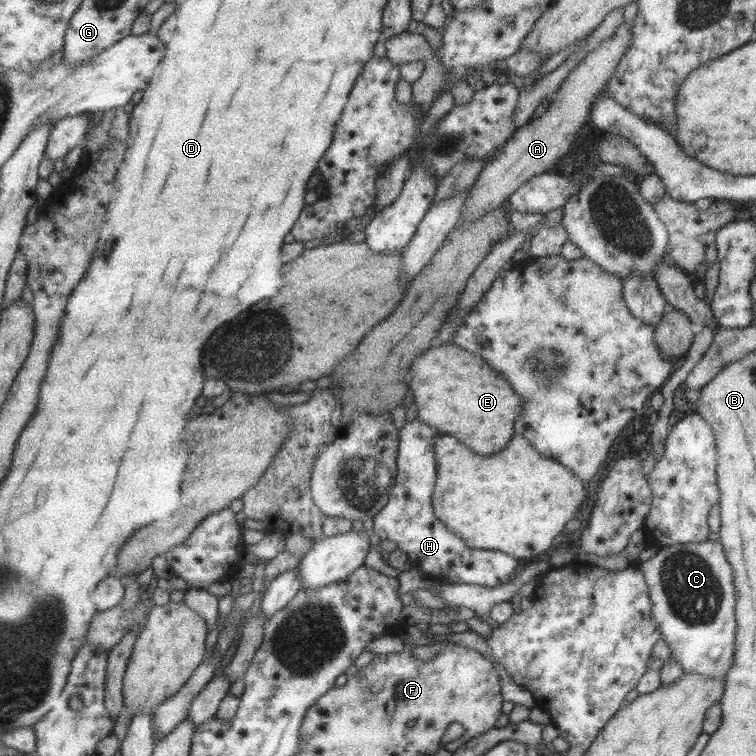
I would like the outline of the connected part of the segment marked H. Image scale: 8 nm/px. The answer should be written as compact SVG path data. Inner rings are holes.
M417 419L398 430L396 478L393 480L387 503L373 517L372 531L379 540L392 540L396 548L407 554L411 568L441 578L453 584L477 584L493 588L510 581L518 569L518 560L506 553L469 548L449 531L434 515L430 497L436 482L434 443L442 434Z

